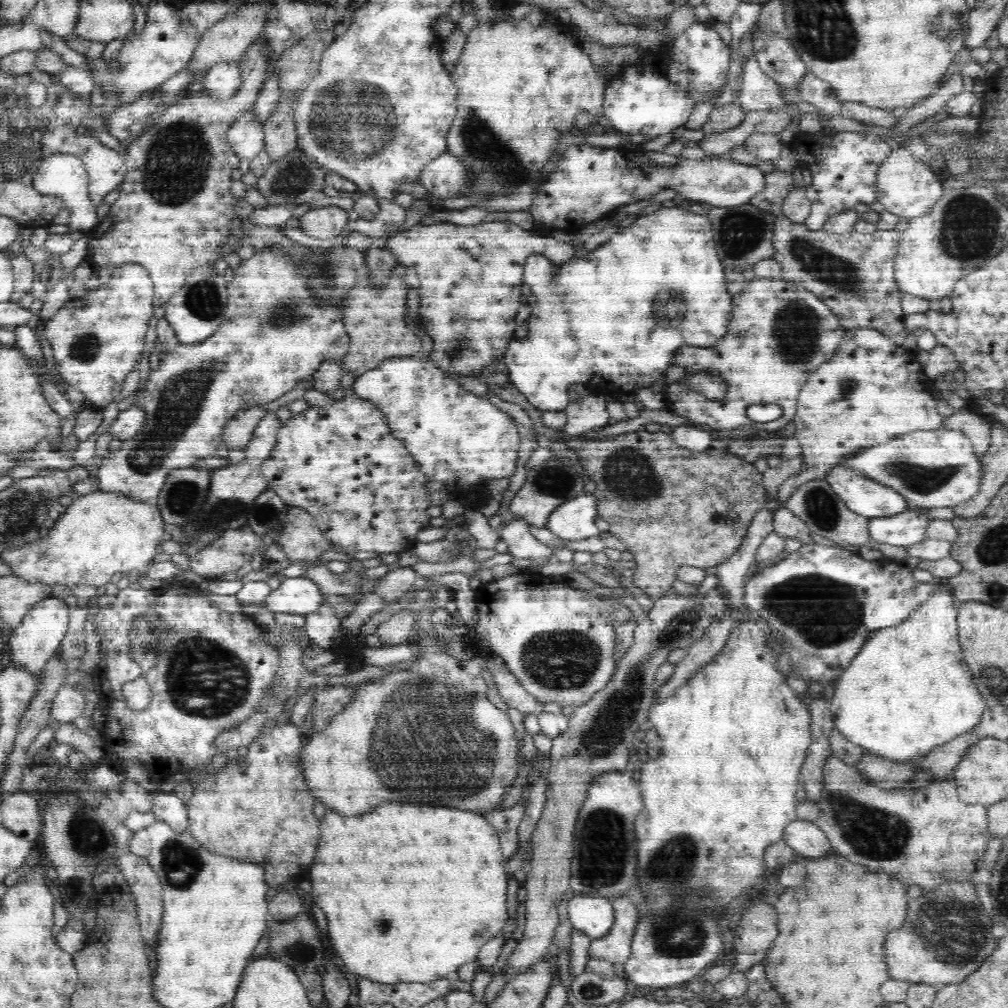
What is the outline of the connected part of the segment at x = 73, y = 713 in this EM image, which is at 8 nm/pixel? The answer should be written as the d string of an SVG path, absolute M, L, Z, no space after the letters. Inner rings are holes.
M64 684L53 698L51 720L58 724L73 723L82 716L86 704L86 694L80 686Z

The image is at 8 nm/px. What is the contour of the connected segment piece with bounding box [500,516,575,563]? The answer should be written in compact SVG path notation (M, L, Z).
M521 518L512 520L501 530L500 539L506 542L513 558L520 560L542 560L556 556L560 562L573 562L575 550L572 547L552 547L541 543L529 531L529 524Z

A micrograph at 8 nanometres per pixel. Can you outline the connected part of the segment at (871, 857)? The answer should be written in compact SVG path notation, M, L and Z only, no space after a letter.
M834 756L826 760L822 772L825 787L819 803L821 811L813 822L826 833L832 854L865 866L870 872L893 875L894 880L906 885L917 884L925 892L951 880L989 883L991 872L983 861L990 840L987 807L964 803L952 778L929 782L924 788L880 789L864 779L858 769Z

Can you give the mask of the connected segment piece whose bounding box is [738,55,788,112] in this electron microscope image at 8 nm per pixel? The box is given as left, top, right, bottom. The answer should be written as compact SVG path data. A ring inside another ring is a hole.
M755 55L745 62L740 86L738 102L747 112L782 110L788 104L779 84L762 72Z

